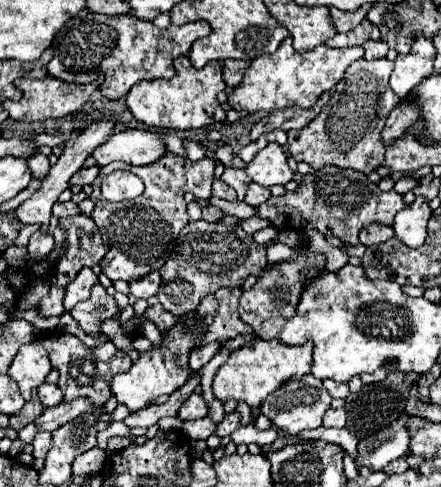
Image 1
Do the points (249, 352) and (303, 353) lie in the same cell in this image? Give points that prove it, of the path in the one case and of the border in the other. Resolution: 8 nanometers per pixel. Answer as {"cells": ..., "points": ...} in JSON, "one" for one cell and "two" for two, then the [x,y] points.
{"cells":"one","points":[[251,356],[260,350],[280,360]]}

